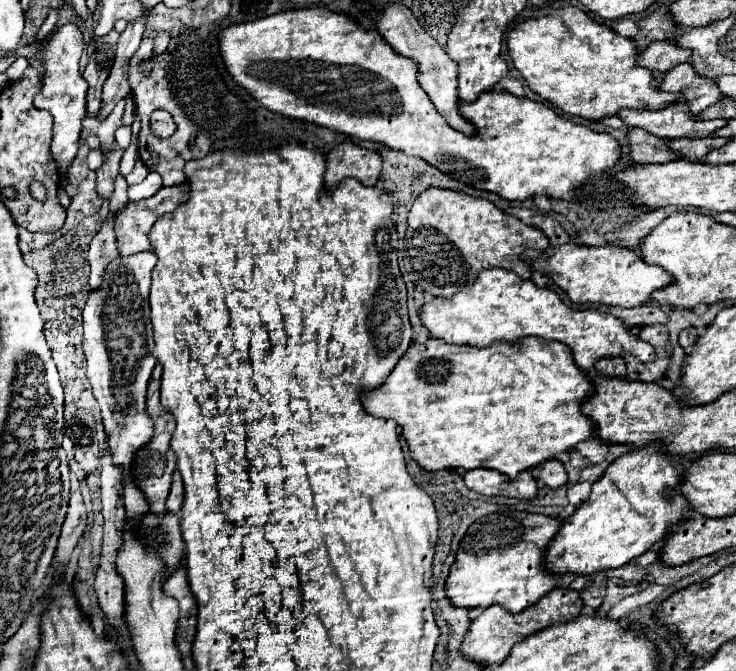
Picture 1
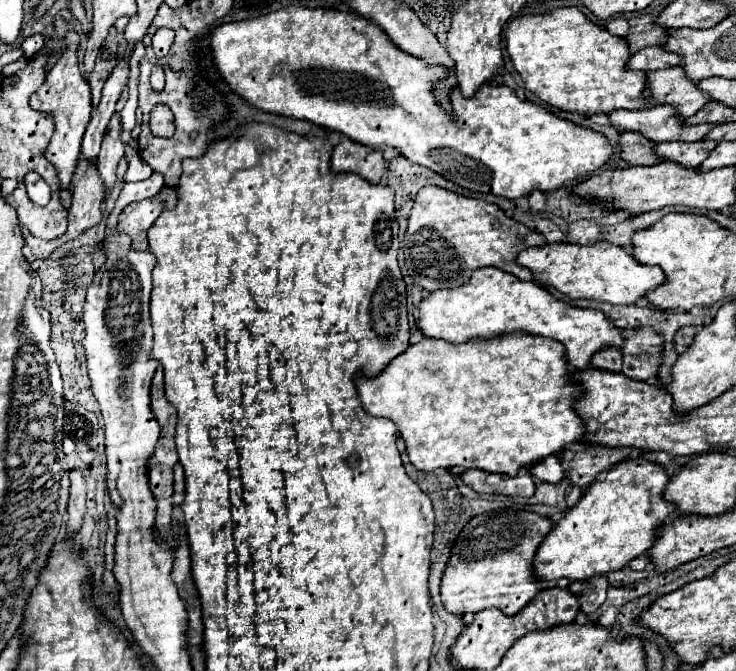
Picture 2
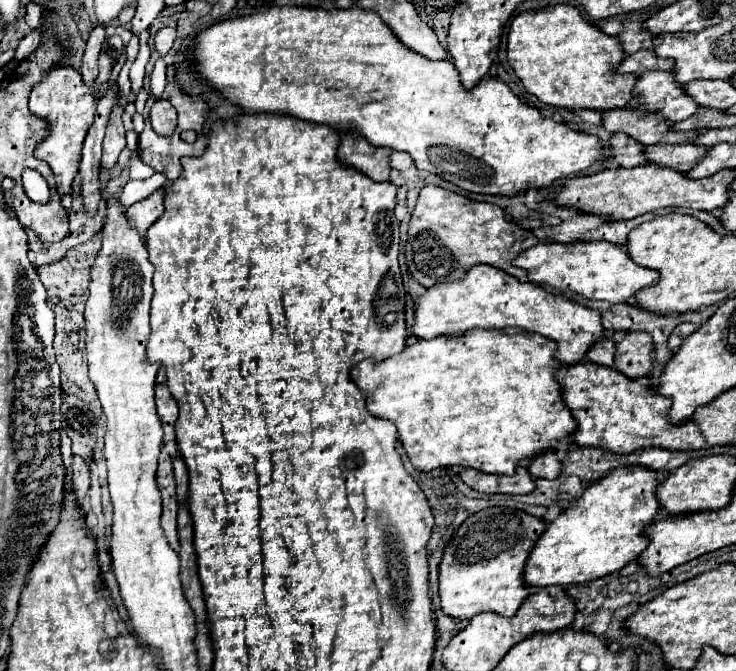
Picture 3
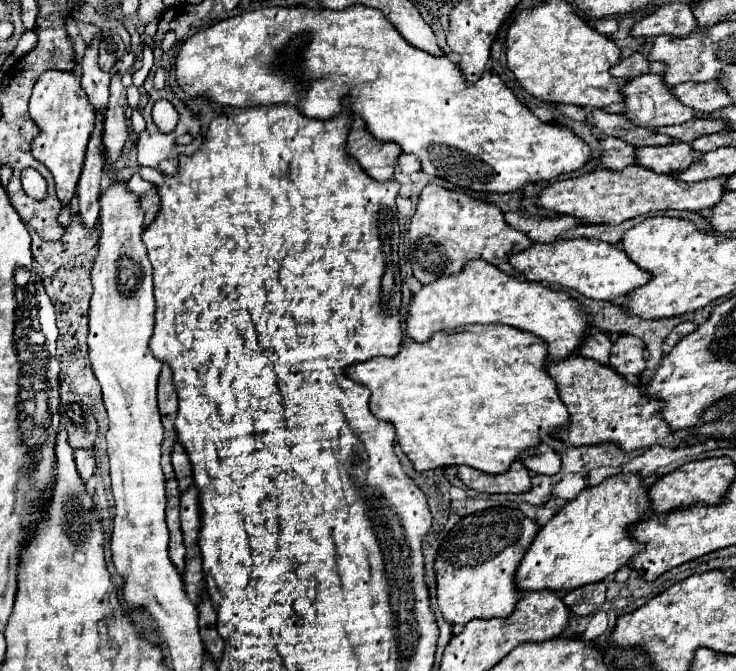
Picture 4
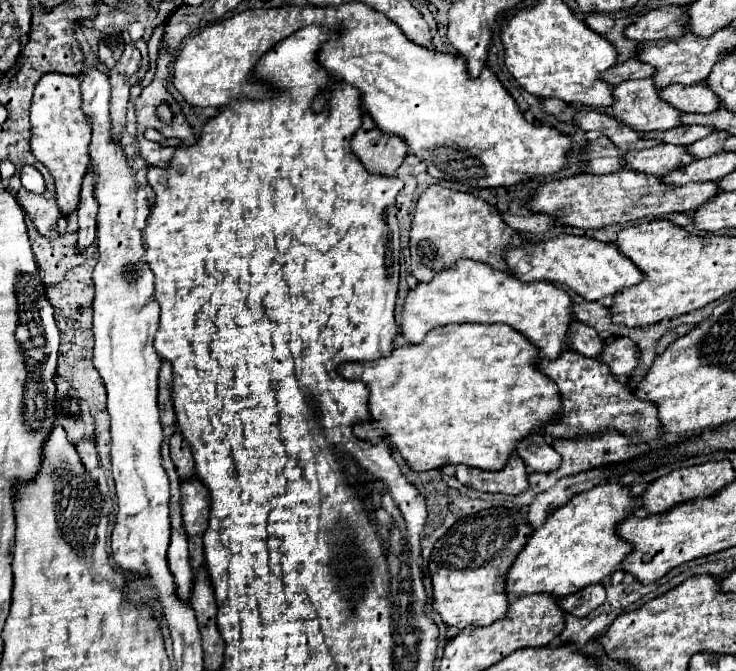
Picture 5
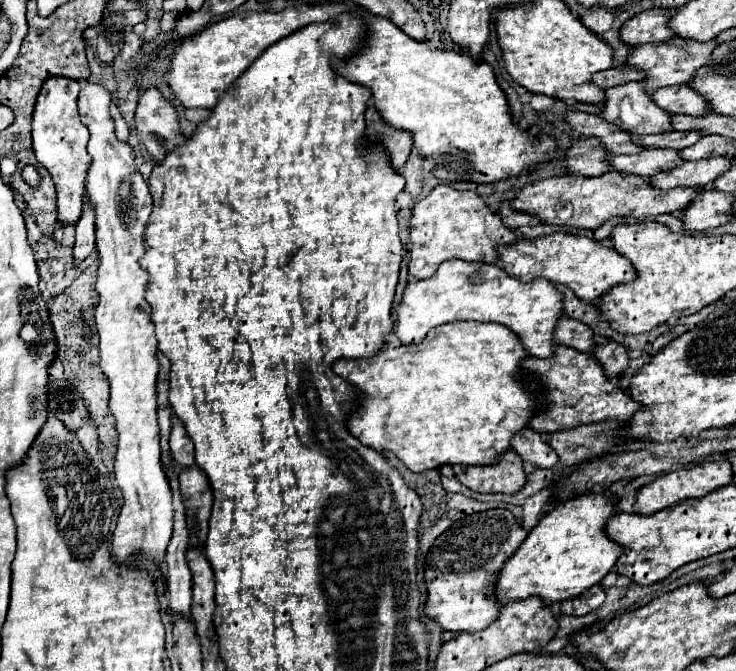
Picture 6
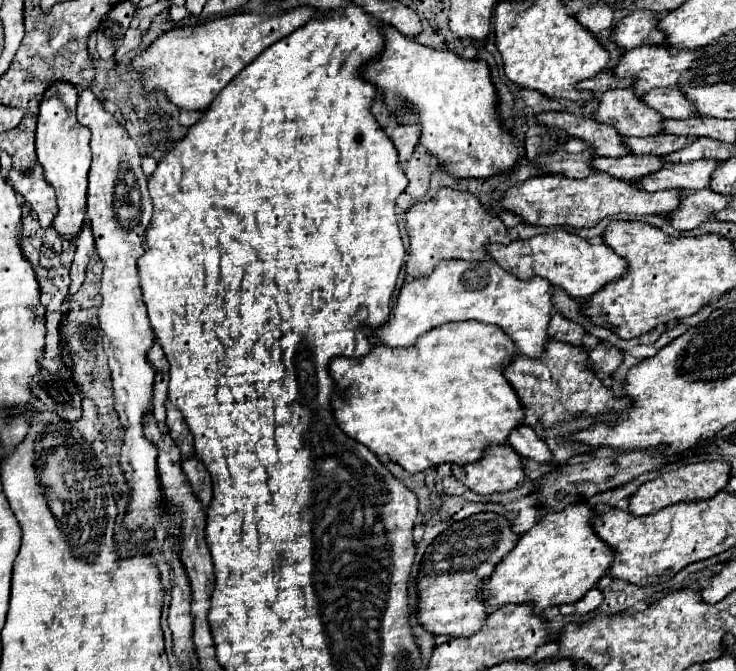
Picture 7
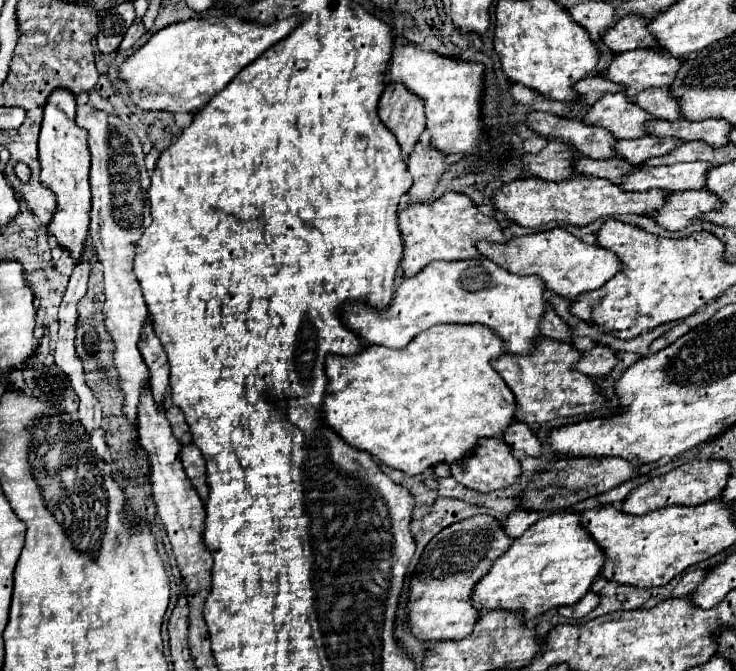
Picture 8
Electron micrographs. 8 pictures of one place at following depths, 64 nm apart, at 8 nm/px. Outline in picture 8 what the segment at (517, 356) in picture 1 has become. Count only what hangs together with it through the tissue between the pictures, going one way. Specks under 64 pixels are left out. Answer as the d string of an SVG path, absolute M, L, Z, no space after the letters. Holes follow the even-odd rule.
M446 324L446 326L432 326L424 332L420 332L408 346L400 348L400 350L392 350L392 348L384 348L384 346L364 346L364 352L352 354L352 356L338 356L338 354L330 354L326 358L324 364L324 372L328 378L326 384L326 394L324 394L324 402L322 402L322 420L338 434L342 436L342 440L346 444L350 444L356 450L364 450L370 456L374 456L376 460L380 460L382 464L406 472L406 474L420 474L426 468L440 464L440 462L456 462L456 460L464 460L472 454L476 442L480 438L500 438L504 428L508 428L508 424L514 418L514 410L516 410L516 402L514 402L514 394L510 392L510 388L506 386L506 382L498 376L498 372L492 368L490 360L504 354L504 342L490 330L484 328L480 324Z

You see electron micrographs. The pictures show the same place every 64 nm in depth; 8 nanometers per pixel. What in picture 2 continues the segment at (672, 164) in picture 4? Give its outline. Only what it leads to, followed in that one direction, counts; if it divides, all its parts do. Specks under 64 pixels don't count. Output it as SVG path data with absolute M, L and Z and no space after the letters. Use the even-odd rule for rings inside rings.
M700 140L700 142L664 142L656 144L652 150L662 160L676 162L684 168L696 168L704 162L704 158L708 158L712 148L716 148L716 142Z

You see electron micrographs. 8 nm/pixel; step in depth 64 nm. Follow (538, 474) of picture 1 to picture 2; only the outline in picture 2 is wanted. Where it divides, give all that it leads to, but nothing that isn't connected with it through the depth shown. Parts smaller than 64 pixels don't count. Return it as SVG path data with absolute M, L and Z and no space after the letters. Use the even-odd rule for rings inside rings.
M552 454L552 456L546 456L544 460L536 462L530 466L530 474L542 482L550 482L550 484L558 484L562 482L564 478L564 468L562 468L562 462Z

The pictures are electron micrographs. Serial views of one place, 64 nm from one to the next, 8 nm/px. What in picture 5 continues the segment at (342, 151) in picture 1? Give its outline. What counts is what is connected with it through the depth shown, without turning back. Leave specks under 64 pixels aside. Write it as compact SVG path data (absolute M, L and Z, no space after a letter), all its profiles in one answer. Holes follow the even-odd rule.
M366 112L362 118L362 128L352 138L352 150L364 168L368 168L368 172L394 176L408 154L408 144L400 136L380 132L380 128L370 118L372 116Z

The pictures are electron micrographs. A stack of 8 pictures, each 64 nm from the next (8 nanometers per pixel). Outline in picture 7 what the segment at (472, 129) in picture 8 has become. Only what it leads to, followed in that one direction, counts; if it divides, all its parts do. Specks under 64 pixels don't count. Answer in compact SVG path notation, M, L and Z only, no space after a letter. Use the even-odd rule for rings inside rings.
M384 26L386 48L378 60L370 62L362 74L368 82L376 84L376 88L386 96L386 106L394 110L400 122L420 124L420 146L432 152L438 158L440 168L448 170L456 178L488 178L502 170L508 170L516 164L516 160L524 154L520 142L502 130L496 112L496 90L490 80L490 72L484 60L466 60L456 56L454 52L438 52L428 46L416 44L412 38L398 34L392 28ZM402 102L410 102L418 108L418 112L408 110Z

